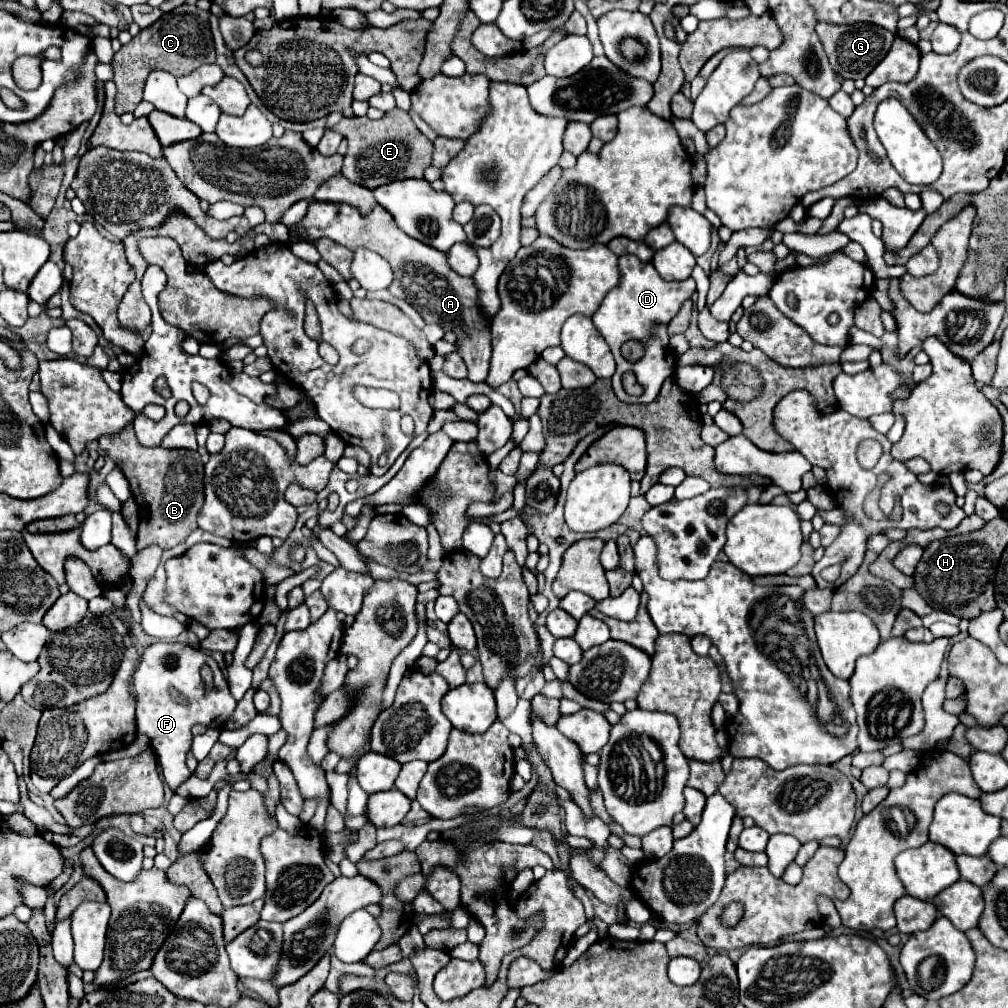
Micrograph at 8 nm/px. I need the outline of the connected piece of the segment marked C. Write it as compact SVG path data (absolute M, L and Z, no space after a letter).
M184 3L170 13L164 13L154 25L142 29L112 59L114 83L118 87L116 113L118 115L134 113L134 109L142 101L142 89L150 71L162 69L162 71L170 71L174 77L182 77L186 73L192 73L200 65L214 63L214 61L216 61L216 53L214 53L214 41L208 25L208 11Z

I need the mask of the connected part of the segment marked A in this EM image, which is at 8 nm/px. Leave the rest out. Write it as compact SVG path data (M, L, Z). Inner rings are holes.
M310 201L304 219L290 229L290 241L316 241L322 237L328 237L334 243L340 243L352 251L364 247L382 255L392 265L394 277L398 277L398 285L402 283L402 289L396 289L398 293L402 293L402 299L406 299L424 317L426 323L438 323L444 331L456 333L456 347L468 367L468 379L474 383L486 381L492 351L490 325L478 309L478 291L472 277L462 277L454 273L446 265L446 255L442 251L408 237L402 229L398 229L394 217L390 217L390 213L378 203L370 213L362 215L358 213L358 207L346 203Z

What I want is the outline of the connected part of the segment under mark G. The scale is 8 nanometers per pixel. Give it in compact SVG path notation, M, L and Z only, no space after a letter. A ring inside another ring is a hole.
M818 23L816 33L820 35L820 41L824 43L824 51L830 59L830 65L834 71L840 73L844 79L866 79L866 75L886 57L890 51L890 45L894 41L894 33L878 27L878 25L830 25L830 23ZM838 41L840 41L840 59L838 59Z

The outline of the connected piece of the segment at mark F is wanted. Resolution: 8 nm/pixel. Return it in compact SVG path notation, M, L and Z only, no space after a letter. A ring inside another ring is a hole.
M152 643L142 655L134 671L134 697L136 697L136 731L144 733L150 739L150 745L158 757L166 783L176 791L180 783L190 777L186 760L192 745L192 727L196 723L212 729L224 729L226 719L236 709L236 701L228 689L228 683L222 677L218 663L200 649L194 649L184 643ZM166 657L176 657L176 667L166 667ZM202 665L208 665L214 673L214 689L206 689L204 679L200 677ZM170 689L182 693L188 703L174 703L170 699Z

